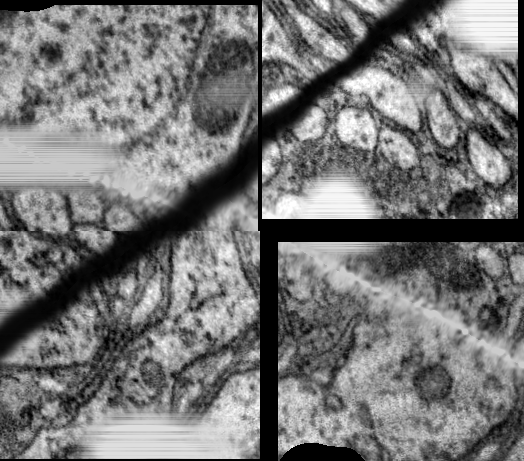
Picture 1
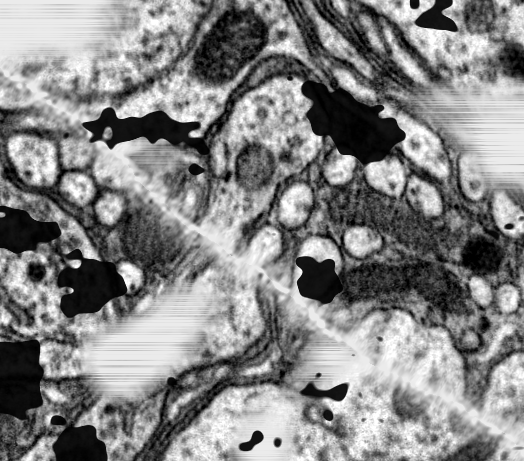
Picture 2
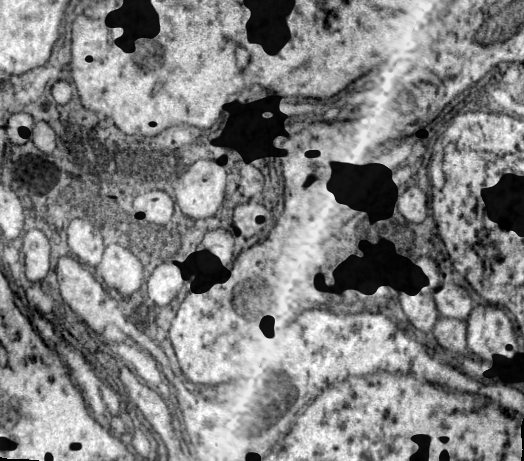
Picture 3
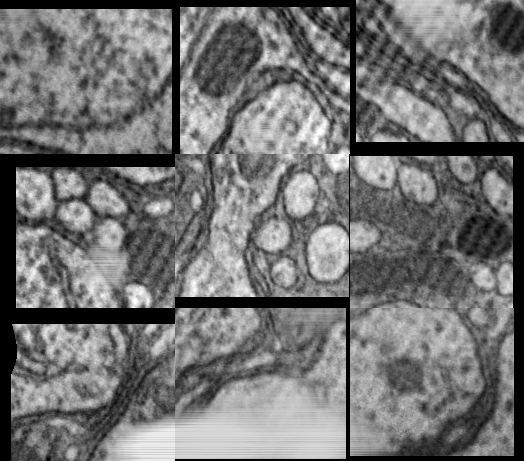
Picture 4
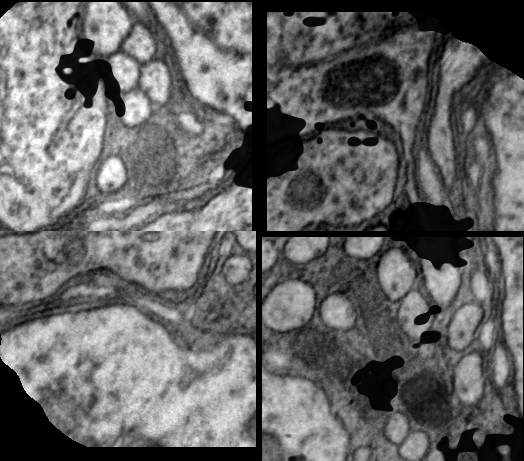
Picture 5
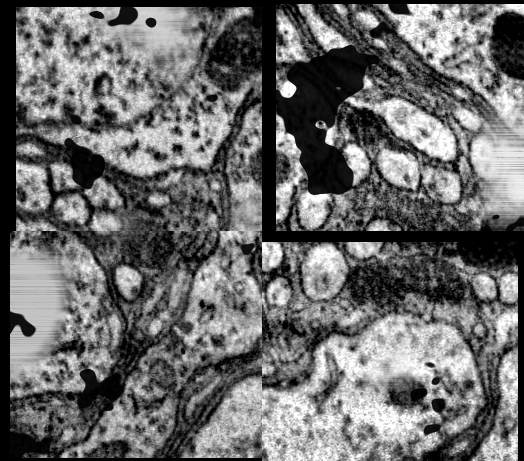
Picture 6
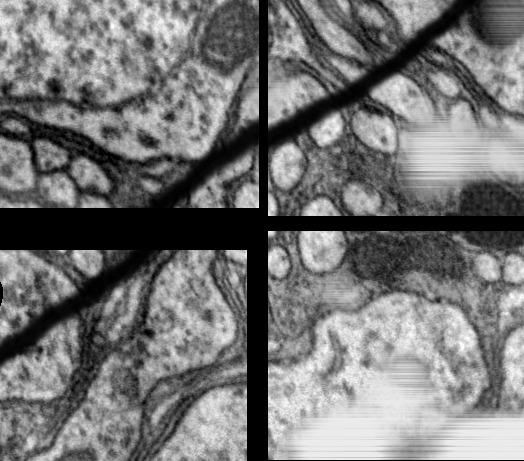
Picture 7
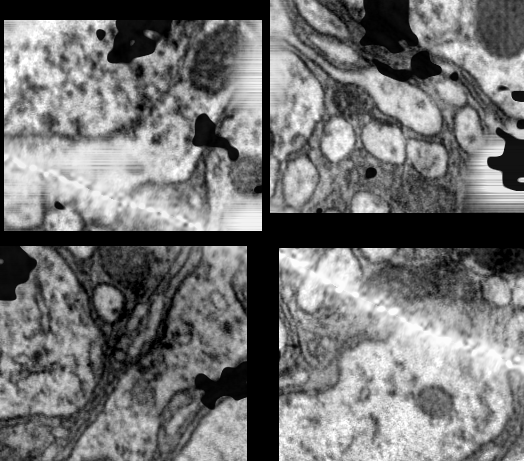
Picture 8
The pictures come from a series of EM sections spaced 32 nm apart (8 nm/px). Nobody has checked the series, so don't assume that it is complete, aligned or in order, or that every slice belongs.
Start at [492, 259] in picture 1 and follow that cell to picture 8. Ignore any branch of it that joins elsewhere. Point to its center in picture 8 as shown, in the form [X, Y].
[493, 289]

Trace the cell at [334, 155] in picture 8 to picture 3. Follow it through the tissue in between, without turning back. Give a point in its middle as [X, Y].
[164, 283]

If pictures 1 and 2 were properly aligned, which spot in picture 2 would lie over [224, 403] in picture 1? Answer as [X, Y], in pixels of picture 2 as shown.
[215, 412]

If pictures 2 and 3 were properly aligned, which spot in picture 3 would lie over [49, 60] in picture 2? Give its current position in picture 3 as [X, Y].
[441, 416]

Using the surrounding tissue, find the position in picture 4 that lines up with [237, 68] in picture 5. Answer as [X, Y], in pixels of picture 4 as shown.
[135, 129]

